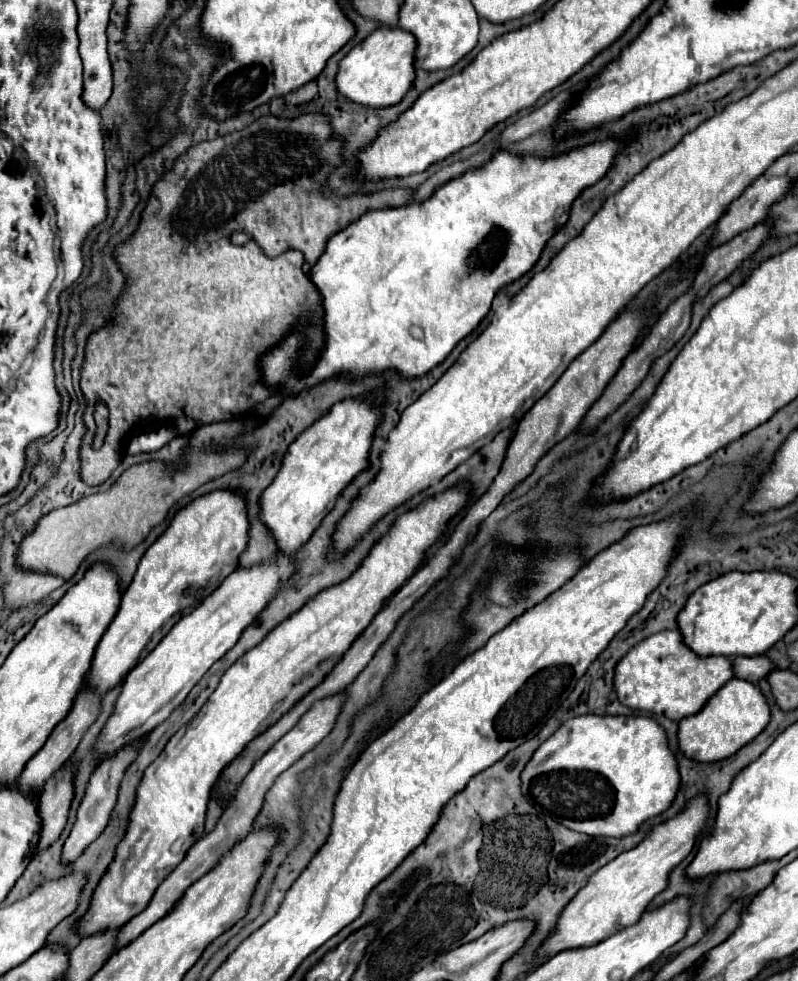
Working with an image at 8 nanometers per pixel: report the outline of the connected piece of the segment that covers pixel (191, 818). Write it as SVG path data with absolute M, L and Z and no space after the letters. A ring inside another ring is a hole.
M460 486L456 490L448 490L444 494L438 494L412 512L400 516L396 524L390 528L390 532L380 540L372 552L368 554L366 562L350 576L346 582L328 588L320 592L314 600L310 600L302 610L294 612L288 620L278 624L256 648L248 650L242 660L238 660L226 674L222 676L218 688L212 692L212 696L202 706L202 712L186 724L186 728L180 728L166 744L162 756L146 768L140 784L134 808L130 812L130 820L126 826L126 832L122 840L118 842L114 860L110 862L110 868L98 882L88 912L78 920L74 932L80 938L96 936L98 932L116 930L122 928L130 918L138 916L152 900L156 888L170 876L170 872L184 860L190 846L204 834L204 820L206 820L206 808L210 800L210 790L222 772L222 768L234 760L242 752L242 748L256 738L260 732L264 732L268 726L272 726L284 712L288 712L304 694L308 694L314 686L318 686L324 676L336 666L336 662L342 658L342 654L350 648L354 638L370 624L370 620L380 610L382 602L396 592L416 570L420 560L424 558L424 552L440 538L440 534L446 528L446 522L458 514L468 502L468 488Z

